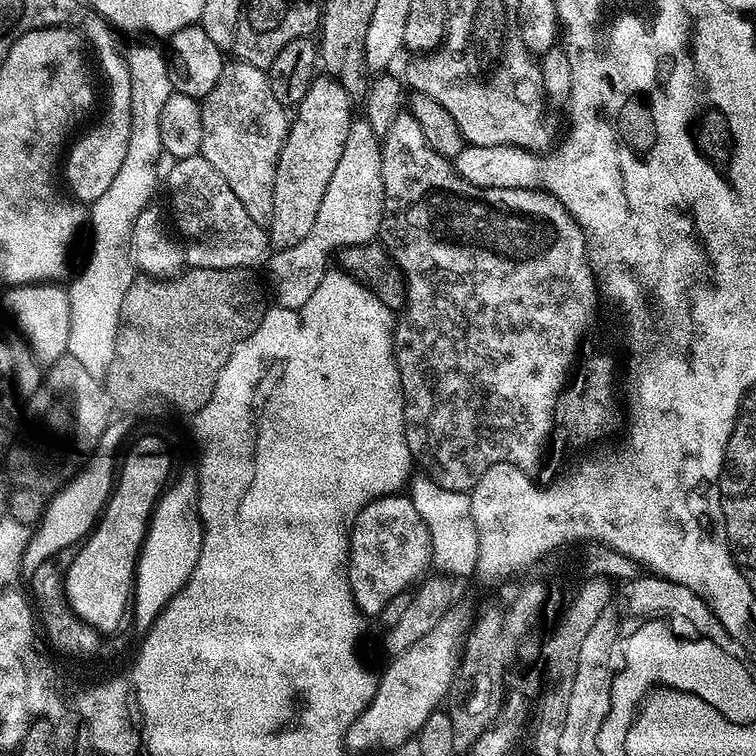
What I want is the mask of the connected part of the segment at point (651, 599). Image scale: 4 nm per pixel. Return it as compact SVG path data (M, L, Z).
M651 574L640 575L644 576L622 585L621 588L619 586L619 595L621 592L624 596L640 596L638 602L620 602L620 612L636 612L636 616L649 616L652 620L669 620L677 629L682 630L685 637L699 637L700 640L714 638L717 646L723 648L724 652L732 655L745 652L744 647L724 629L722 622L718 622L716 613L708 609L706 601L694 594L694 590L686 590L686 586L682 586L677 580L663 580L661 576Z

